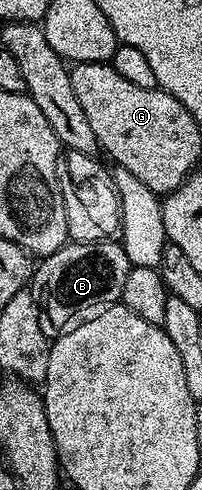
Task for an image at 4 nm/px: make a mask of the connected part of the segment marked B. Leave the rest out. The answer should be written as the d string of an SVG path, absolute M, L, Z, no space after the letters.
M115 239L93 243L71 241L42 258L33 273L41 331L49 339L60 337L81 327L81 323L89 323L89 319L97 319L110 305L120 304L131 266L129 255L125 255L122 244Z

